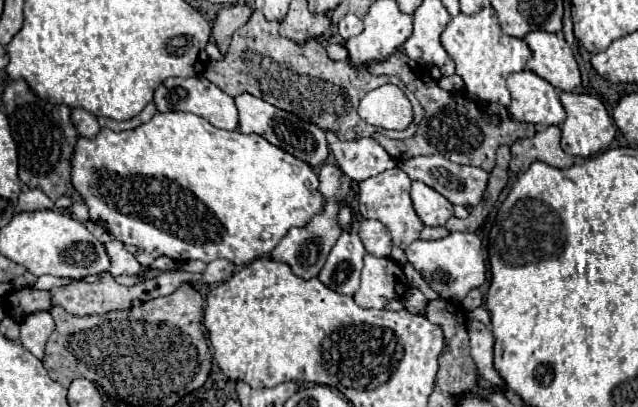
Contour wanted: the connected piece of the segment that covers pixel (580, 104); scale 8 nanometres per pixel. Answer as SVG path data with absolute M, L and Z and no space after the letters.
M559 91L559 99L567 111L567 119L561 125L561 145L567 153L577 155L577 157L591 157L597 155L601 151L605 151L609 147L609 143L613 141L617 127L611 119L611 115L607 113L603 101L599 97L593 97L589 93L567 93L567 91Z

